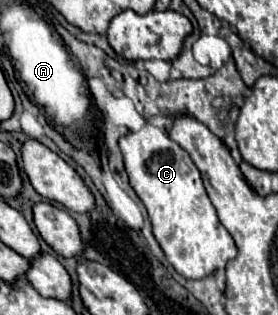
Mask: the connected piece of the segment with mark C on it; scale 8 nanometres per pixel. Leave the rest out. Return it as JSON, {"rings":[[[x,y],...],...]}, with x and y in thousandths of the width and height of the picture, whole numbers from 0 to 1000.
{"rings":[[[522,390],[493,422],[464,422],[428,441],[464,581],[493,625],[514,638],[550,714],[550,740],[644,873],[665,886],[730,886],[781,854],[802,854],[817,829],[853,810],[853,784],[824,733],[795,714],[759,632],[737,613],[723,549],[594,410]]]}

